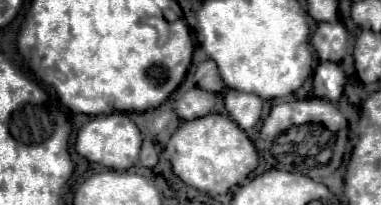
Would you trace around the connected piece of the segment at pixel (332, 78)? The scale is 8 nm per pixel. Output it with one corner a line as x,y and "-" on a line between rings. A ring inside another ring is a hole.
319,63
313,73
313,93
315,97
337,103
337,99
343,95
345,81
345,73
337,63

